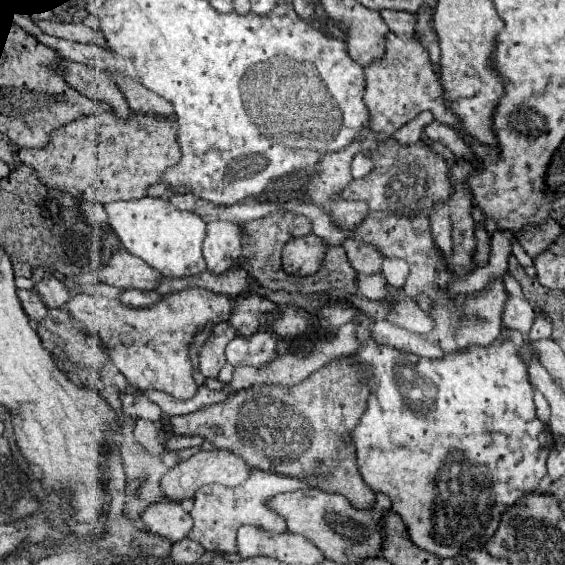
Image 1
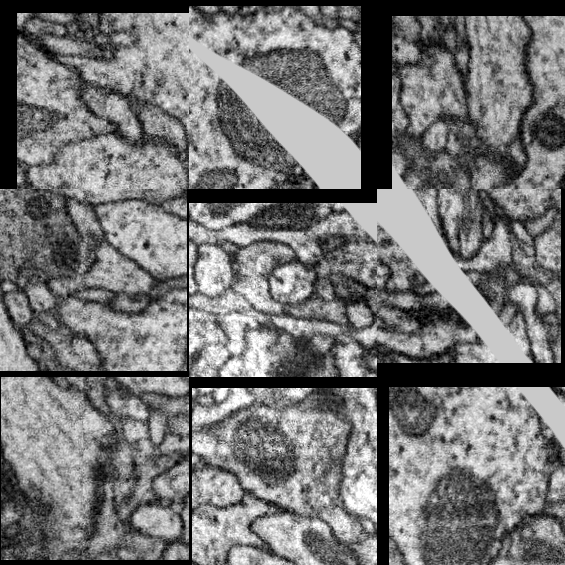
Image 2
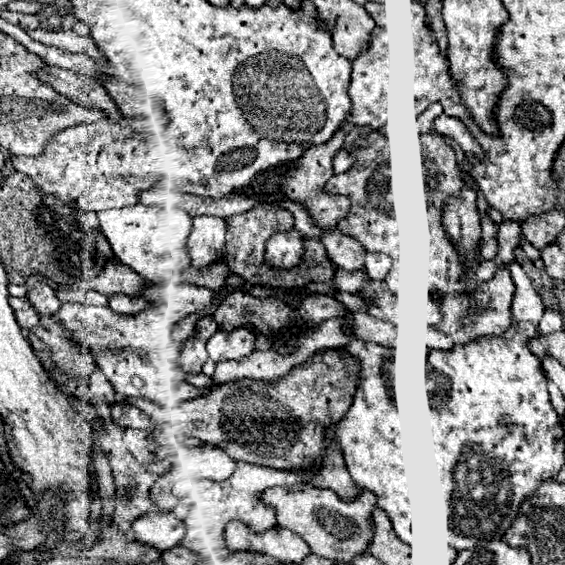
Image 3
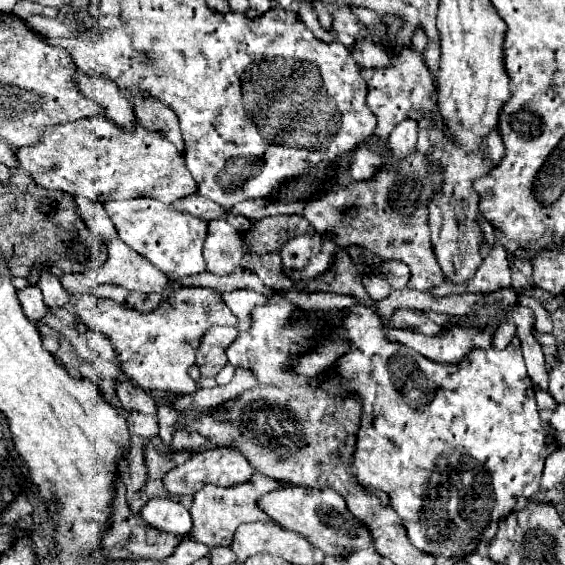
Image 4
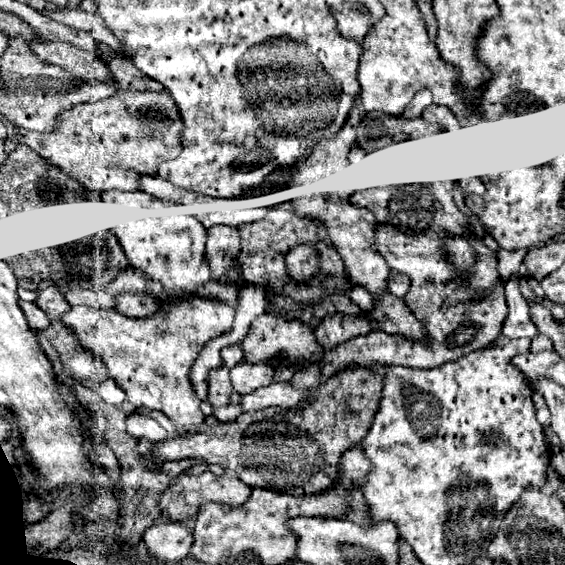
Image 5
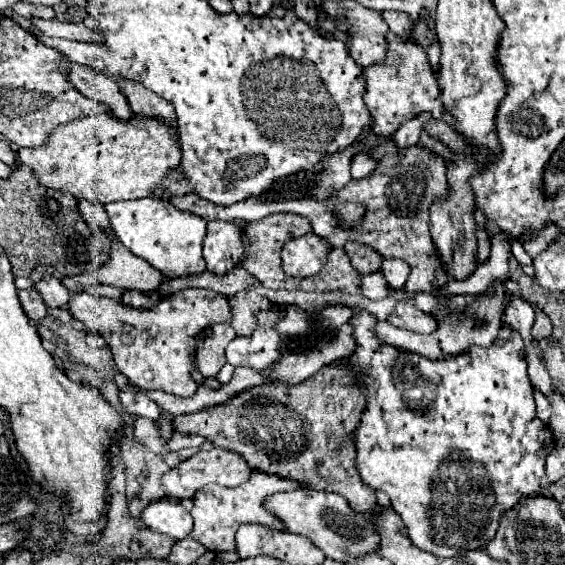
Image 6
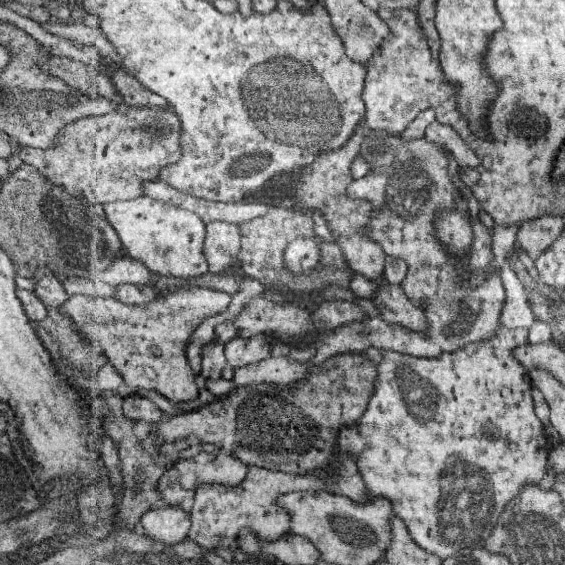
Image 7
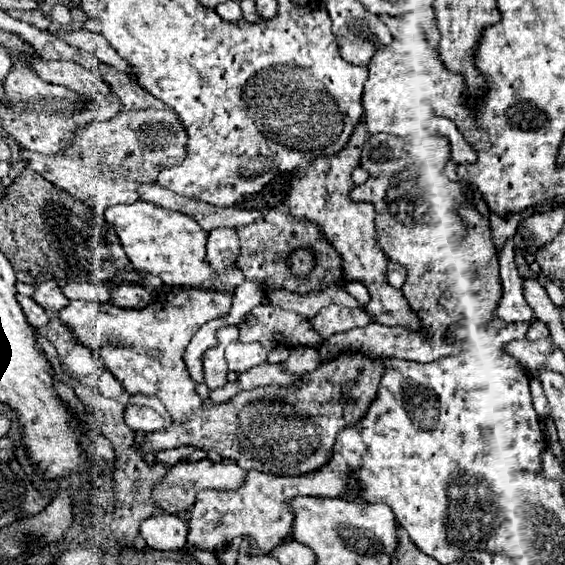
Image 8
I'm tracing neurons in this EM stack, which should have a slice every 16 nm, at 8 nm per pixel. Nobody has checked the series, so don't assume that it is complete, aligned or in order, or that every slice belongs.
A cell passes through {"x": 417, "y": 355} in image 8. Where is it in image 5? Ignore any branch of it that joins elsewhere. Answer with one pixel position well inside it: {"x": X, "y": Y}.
{"x": 412, "y": 201}

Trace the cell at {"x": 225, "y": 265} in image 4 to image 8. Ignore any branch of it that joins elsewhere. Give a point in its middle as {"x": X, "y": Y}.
{"x": 223, "y": 245}

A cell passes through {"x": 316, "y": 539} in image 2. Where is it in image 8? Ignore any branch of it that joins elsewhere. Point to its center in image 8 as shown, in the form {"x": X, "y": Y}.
{"x": 356, "y": 538}

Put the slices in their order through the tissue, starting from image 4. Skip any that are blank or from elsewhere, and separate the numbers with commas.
4, 2, 6, 1, 3, 7, 5, 8

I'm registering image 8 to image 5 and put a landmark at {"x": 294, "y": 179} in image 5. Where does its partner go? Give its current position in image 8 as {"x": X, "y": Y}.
{"x": 296, "y": 187}

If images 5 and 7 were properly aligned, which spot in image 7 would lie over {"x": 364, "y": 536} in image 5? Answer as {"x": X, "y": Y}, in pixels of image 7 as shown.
{"x": 358, "y": 510}

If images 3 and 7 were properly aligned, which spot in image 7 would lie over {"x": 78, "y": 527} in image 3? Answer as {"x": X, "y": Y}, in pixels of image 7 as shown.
{"x": 88, "y": 519}

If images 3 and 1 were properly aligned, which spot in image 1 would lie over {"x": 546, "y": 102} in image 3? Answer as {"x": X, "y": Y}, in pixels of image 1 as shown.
{"x": 541, "y": 109}

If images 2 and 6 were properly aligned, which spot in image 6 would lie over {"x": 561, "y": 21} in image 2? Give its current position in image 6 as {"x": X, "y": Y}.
{"x": 535, "y": 15}

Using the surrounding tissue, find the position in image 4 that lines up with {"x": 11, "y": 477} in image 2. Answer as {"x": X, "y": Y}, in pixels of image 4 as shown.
{"x": 25, "y": 470}

